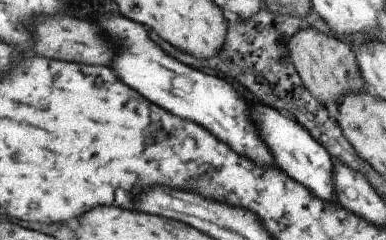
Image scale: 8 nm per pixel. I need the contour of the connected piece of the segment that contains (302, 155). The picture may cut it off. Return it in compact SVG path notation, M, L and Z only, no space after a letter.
M253 104L250 112L252 122L257 130L261 132L261 138L265 144L269 144L269 152L273 152L275 164L285 170L291 178L307 186L315 196L321 200L333 200L335 190L333 190L333 180L331 180L333 170L332 156L310 135L310 132L297 120L287 118L279 114L275 108L269 110L269 106L263 104Z

